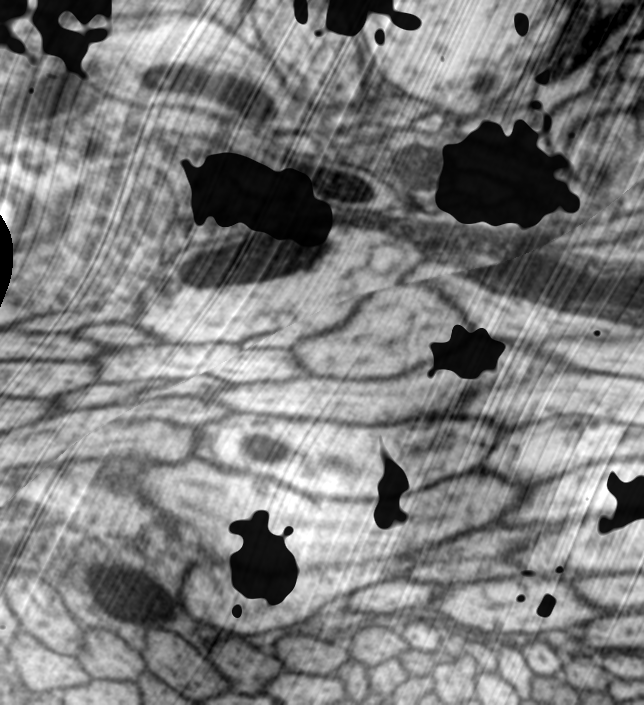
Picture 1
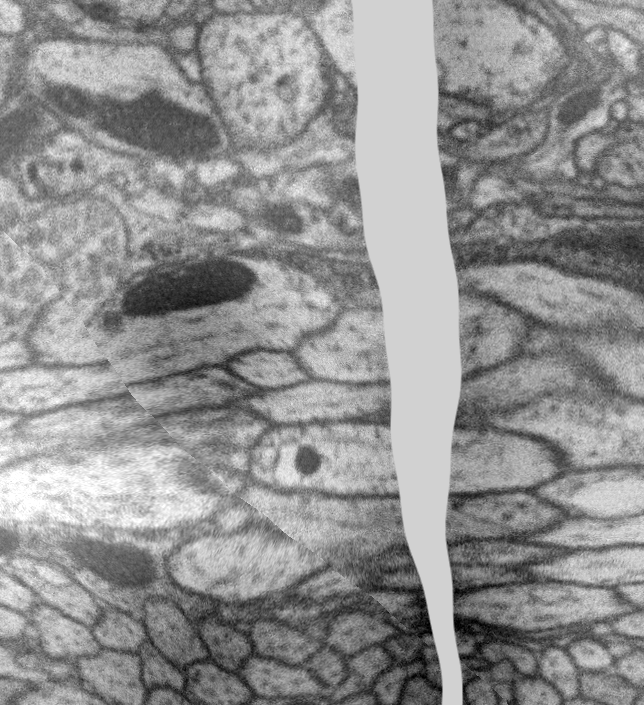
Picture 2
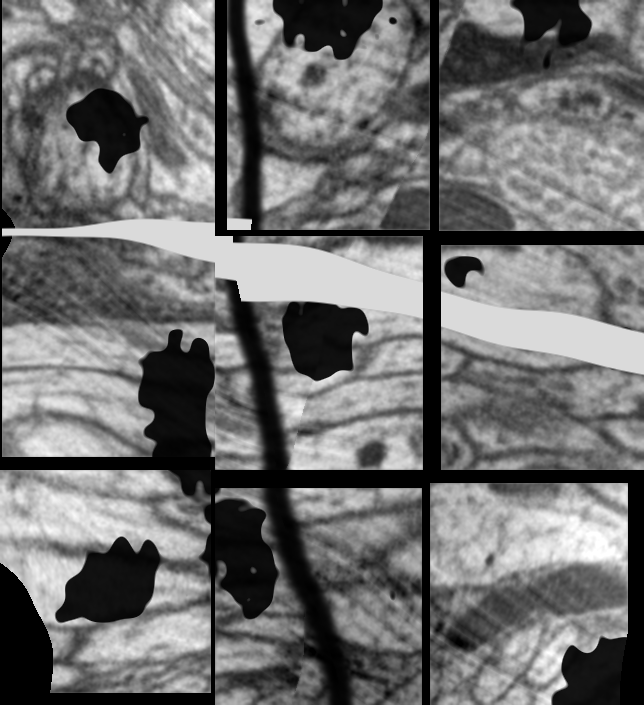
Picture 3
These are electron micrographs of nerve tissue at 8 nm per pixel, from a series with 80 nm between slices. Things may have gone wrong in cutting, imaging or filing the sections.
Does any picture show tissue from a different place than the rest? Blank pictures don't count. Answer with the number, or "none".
none

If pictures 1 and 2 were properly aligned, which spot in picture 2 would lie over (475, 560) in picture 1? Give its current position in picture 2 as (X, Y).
(522, 567)

